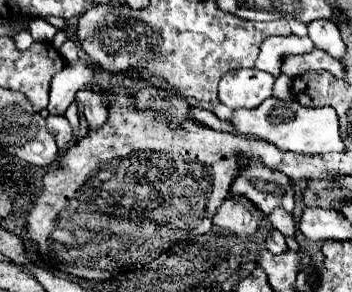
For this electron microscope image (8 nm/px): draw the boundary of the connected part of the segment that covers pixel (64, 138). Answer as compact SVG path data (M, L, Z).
M48 116L46 126L48 126L48 132L56 138L60 154L64 154L68 150L70 140L72 140L72 128L70 128L68 120L64 116Z

